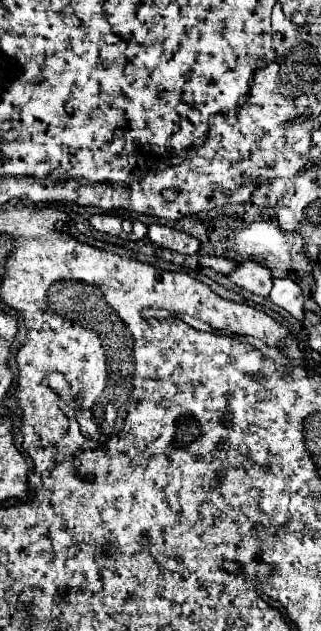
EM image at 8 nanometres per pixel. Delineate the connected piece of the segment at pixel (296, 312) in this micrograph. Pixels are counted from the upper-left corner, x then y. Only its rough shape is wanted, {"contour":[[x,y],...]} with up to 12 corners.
{"contour":[[273,279],[269,299],[303,319],[303,291],[291,279]]}

